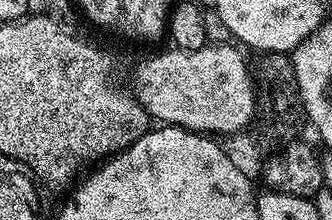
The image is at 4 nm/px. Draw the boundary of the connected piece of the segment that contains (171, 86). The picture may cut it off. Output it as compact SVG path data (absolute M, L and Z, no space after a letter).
M208 43L202 49L169 49L161 55L150 56L136 67L136 99L160 125L185 127L187 131L209 137L232 135L242 130L251 121L252 114L253 119L257 114L258 83L248 72L245 52L239 46L232 46L236 45Z

